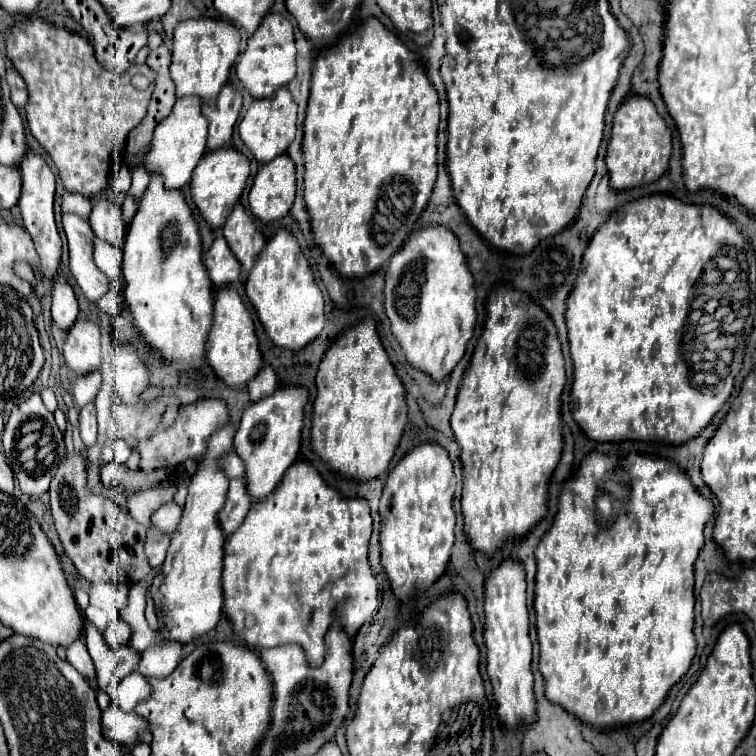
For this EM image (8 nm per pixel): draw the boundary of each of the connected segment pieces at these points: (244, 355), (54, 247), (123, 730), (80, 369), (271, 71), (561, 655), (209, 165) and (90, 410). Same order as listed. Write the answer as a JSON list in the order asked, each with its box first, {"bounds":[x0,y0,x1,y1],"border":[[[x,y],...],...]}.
[{"bounds":[208,289,262,387],"border":[[[222,289],[214,301],[214,323],[208,337],[208,363],[216,371],[216,375],[232,387],[248,385],[250,379],[262,369],[262,353],[258,349],[258,339],[254,335],[254,323],[250,319],[248,309],[234,289]]]},{"bounds":[18,151,62,281],"border":[[[32,151],[26,153],[20,171],[22,171],[22,195],[18,199],[20,215],[24,221],[24,229],[32,237],[36,253],[40,257],[40,275],[42,275],[42,279],[50,281],[60,267],[60,255],[62,255],[62,243],[60,243],[60,235],[56,229],[56,221],[54,221],[54,185],[56,185],[54,181],[56,181],[56,177],[50,171],[50,167],[46,165],[46,161]]]},{"bounds":[102,703,148,745],"border":[[[110,703],[106,711],[102,711],[102,731],[114,741],[114,743],[132,743],[136,745],[138,731],[148,727],[148,721],[140,717],[138,713],[124,713],[118,703]]]},{"bounds":[62,321,100,375],"border":[[[76,321],[68,331],[62,357],[74,375],[96,371],[100,365],[100,329],[94,323]]]},{"bounds":[236,13,296,99],"border":[[[270,13],[264,17],[264,23],[260,25],[260,31],[248,39],[248,47],[242,53],[236,75],[244,89],[252,95],[252,99],[264,99],[272,97],[278,87],[288,85],[296,75],[296,47],[294,47],[294,35],[292,25],[286,17]]]},{"bounds":[536,453,712,729],"border":[[[590,453],[580,463],[580,469],[564,483],[560,493],[560,509],[550,527],[550,531],[542,537],[536,549],[538,573],[536,573],[536,629],[540,641],[540,673],[544,677],[544,695],[550,703],[560,705],[570,715],[578,717],[582,723],[598,729],[628,725],[636,721],[650,719],[654,711],[664,703],[672,685],[690,669],[692,657],[696,651],[694,639],[694,561],[702,549],[704,523],[712,515],[712,503],[696,493],[692,481],[684,471],[678,469],[676,463],[664,459],[652,459],[646,455],[630,453],[622,459],[608,459],[602,453]]]},{"bounds":[190,147,250,229],"border":[[[222,147],[220,151],[210,151],[210,153],[206,153],[204,159],[200,159],[200,163],[196,165],[196,171],[192,175],[192,181],[190,181],[190,189],[192,189],[192,199],[194,199],[202,219],[212,229],[224,227],[230,211],[238,203],[238,199],[246,187],[248,177],[250,177],[250,163],[248,163],[246,155],[242,155],[240,151],[236,151],[232,147]]]},{"bounds":[80,403,96,447],"border":[[[94,403],[80,409],[80,437],[86,447],[92,447],[96,443],[96,407]]]}]

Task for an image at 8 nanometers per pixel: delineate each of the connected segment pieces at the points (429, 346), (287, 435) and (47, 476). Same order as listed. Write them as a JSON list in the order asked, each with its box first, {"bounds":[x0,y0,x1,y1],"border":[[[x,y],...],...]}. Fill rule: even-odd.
[{"bounds":[384,227,478,383],"border":[[[444,227],[412,233],[402,251],[388,261],[384,277],[384,309],[406,361],[434,383],[442,383],[464,357],[478,317],[474,279],[456,235]]]},{"bounds":[234,385,308,501],"border":[[[282,385],[272,395],[252,403],[244,411],[242,423],[236,431],[234,451],[246,465],[244,481],[254,501],[266,499],[276,489],[276,485],[282,481],[286,469],[298,459],[306,399],[308,399],[308,393],[302,387]]]},{"bounds":[14,469,54,495],"border":[[[16,469],[16,471],[14,471],[16,483],[18,483],[20,491],[26,493],[26,495],[40,495],[40,493],[46,493],[52,475],[54,475],[54,471],[50,471],[50,469],[44,471],[42,475],[28,475],[24,469]]]}]

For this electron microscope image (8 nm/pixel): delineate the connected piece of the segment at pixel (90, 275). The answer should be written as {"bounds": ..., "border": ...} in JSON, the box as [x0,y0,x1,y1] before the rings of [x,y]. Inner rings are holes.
{"bounds":[62,213,108,287],"border":[[[66,213],[62,215],[62,225],[64,225],[64,231],[66,231],[66,237],[68,237],[68,265],[70,265],[70,273],[76,281],[80,281],[80,287],[82,287],[82,281],[96,281],[96,283],[90,283],[90,287],[108,287],[108,277],[96,267],[94,263],[94,233],[92,233],[92,227],[88,221],[80,219],[78,215],[72,215],[72,213]]]}

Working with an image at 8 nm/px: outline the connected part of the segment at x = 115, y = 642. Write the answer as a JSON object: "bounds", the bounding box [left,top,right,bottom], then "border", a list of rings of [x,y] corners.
{"bounds":[102,617,132,649],"border":[[[118,617],[118,619],[114,619],[114,621],[106,627],[106,631],[104,631],[102,635],[104,635],[108,647],[110,647],[110,649],[116,649],[116,647],[126,647],[126,645],[128,645],[130,633],[132,633],[132,631],[130,631],[128,623]]]}

